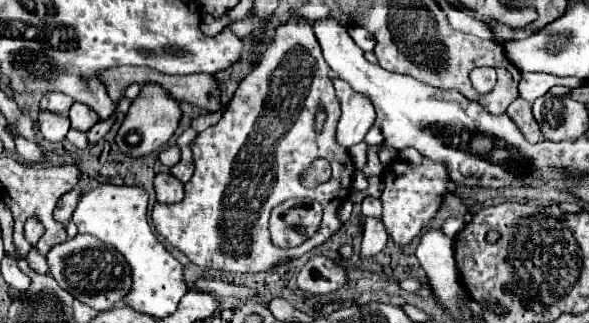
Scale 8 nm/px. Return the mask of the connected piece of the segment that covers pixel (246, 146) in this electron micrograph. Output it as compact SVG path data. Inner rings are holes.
M292 16L286 26L276 30L276 36L270 48L264 52L258 66L240 82L234 98L228 102L226 112L220 122L198 134L194 146L194 176L184 184L184 202L178 204L156 204L152 210L152 224L168 244L178 248L188 260L200 268L214 268L224 272L268 272L278 262L300 258L302 254L324 244L340 226L342 220L336 216L338 208L348 200L352 182L354 182L354 162L348 154L348 148L336 142L336 124L340 120L340 102L336 98L332 80L332 70L322 58L320 44L316 42L312 24L306 18ZM324 110L326 120L322 130L316 130L316 112ZM318 158L324 158L332 166L332 178L316 188L306 188L300 178L304 170ZM288 198L314 198L324 208L324 218L320 230L308 238L302 246L282 250L276 248L268 234L270 210L282 204Z

